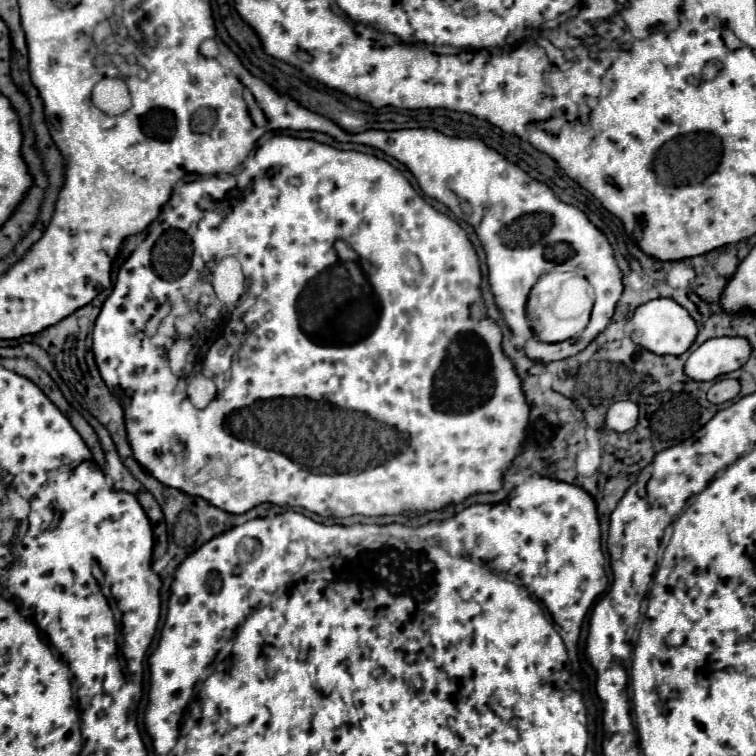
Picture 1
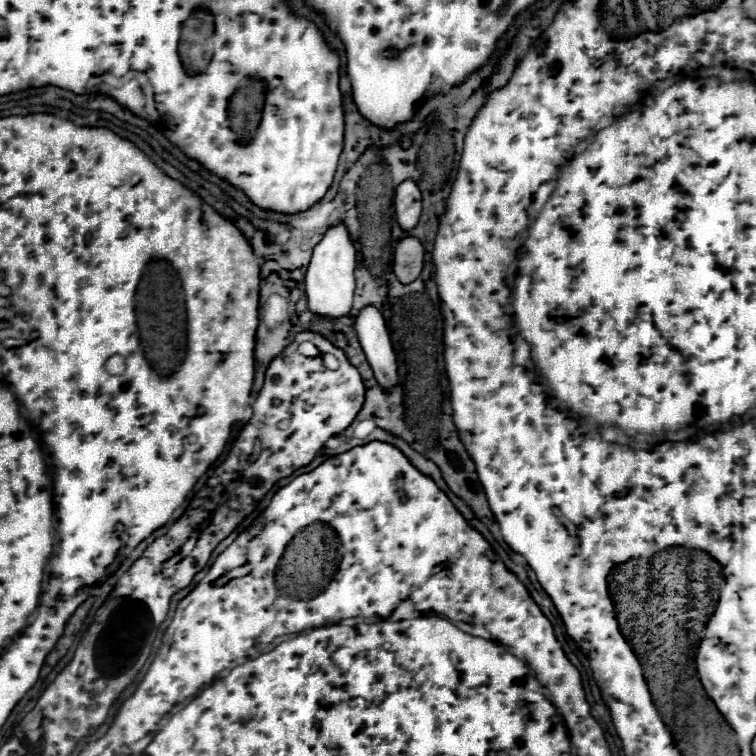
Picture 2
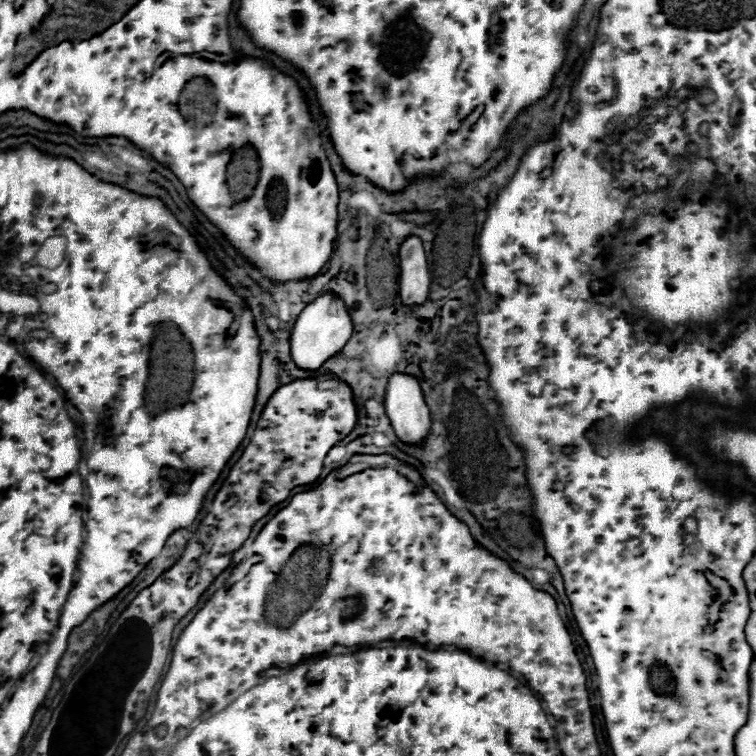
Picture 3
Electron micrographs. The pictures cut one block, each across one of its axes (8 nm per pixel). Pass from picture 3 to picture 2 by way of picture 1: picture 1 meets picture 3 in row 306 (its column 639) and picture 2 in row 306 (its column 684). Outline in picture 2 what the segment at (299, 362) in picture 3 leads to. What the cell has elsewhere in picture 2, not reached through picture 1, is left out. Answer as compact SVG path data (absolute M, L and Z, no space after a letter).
M340 222L336 226L330 226L324 238L312 248L312 258L306 270L306 298L310 308L322 316L346 316L352 308L354 300L354 268L356 268L356 250L352 244L352 238L348 234L348 228Z

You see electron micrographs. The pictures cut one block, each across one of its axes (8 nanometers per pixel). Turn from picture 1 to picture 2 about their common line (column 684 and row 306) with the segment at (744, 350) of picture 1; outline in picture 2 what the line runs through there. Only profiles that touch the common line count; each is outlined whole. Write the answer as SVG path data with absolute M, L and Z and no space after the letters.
M374 306L360 308L354 320L354 330L368 364L374 368L376 380L382 384L382 388L392 388L396 384L398 366L390 332L380 310Z

